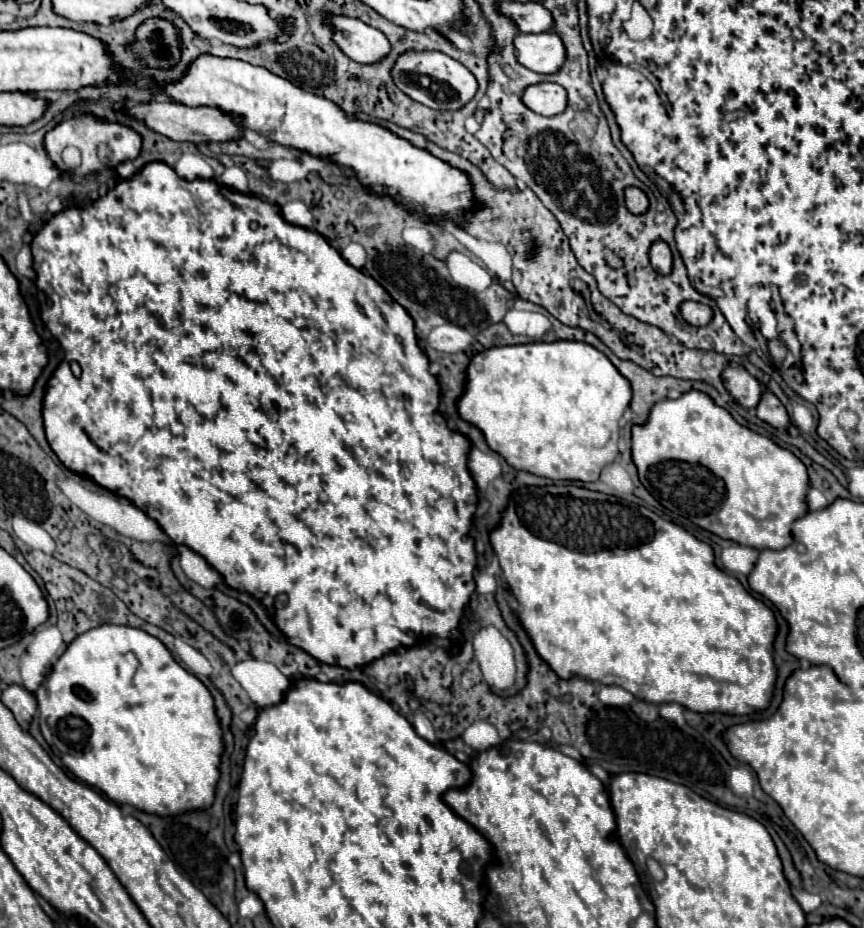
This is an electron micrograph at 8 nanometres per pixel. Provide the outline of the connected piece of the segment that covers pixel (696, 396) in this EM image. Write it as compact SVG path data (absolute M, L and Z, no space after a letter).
M687 391L679 399L665 399L653 405L649 417L631 429L633 463L641 485L651 491L663 507L689 517L695 525L755 549L783 549L791 543L791 525L805 515L809 477L805 465L771 439L739 425L729 411L717 407L705 393Z

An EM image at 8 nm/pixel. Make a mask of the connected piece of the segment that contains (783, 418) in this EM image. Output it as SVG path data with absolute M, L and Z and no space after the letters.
M771 391L763 393L757 405L757 417L775 429L787 429L791 425L787 409L781 405L781 401Z

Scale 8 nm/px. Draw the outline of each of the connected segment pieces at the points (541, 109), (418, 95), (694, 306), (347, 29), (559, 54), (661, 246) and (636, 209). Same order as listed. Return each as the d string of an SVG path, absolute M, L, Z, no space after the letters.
M537 83L525 87L525 93L521 95L521 101L535 113L551 117L565 109L567 105L567 93L557 83Z
M405 51L397 57L391 69L393 83L411 99L431 109L445 109L455 111L461 109L477 91L477 81L459 61L451 59L441 51Z
M683 301L681 303L681 317L691 325L703 327L711 321L713 311L711 311L709 305L703 305L703 303L697 303L697 301Z
M329 13L325 15L325 23L331 27L335 45L357 63L375 63L389 53L387 37L355 17L337 17Z
M551 31L549 33L517 33L517 37L513 39L513 45L515 45L517 61L521 65L529 67L531 71L537 71L537 73L555 73L563 65L563 61L565 61L563 43Z
M655 241L649 249L649 259L651 259L651 265L657 273L661 275L669 275L671 271L671 263L673 263L673 255L671 255L671 249L665 241Z
M627 187L627 189L625 189L625 207L627 207L631 213L641 215L641 213L647 211L649 199L647 199L647 195L645 195L641 189L637 189L637 187Z

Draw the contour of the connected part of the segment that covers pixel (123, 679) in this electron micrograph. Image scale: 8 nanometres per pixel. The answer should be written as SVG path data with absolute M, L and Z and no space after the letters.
M99 625L97 629L89 629L89 633L81 633L81 637L75 637L67 651L59 657L59 661L53 665L51 673L45 677L45 681L39 685L35 691L35 699L39 705L39 729L45 741L51 745L53 753L61 759L61 763L83 783L89 787L99 789L105 793L111 801L119 805L133 805L141 811L155 813L161 817L167 815L177 815L189 809L205 809L213 803L215 797L215 785L219 779L219 759L223 751L223 741L221 741L221 729L219 729L219 719L215 715L215 705L213 697L207 691L207 687L189 671L185 671L173 655L167 651L167 647L153 635L135 629L135 627L123 627L123 625Z

